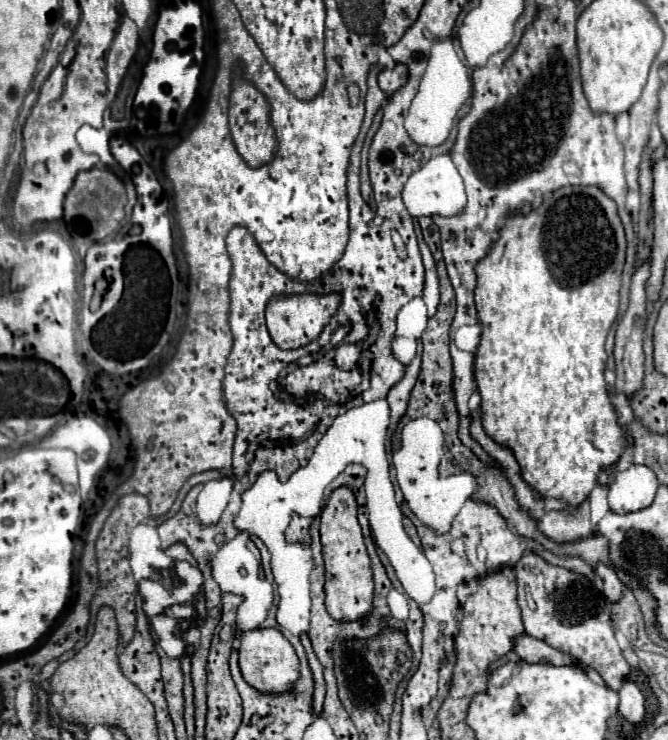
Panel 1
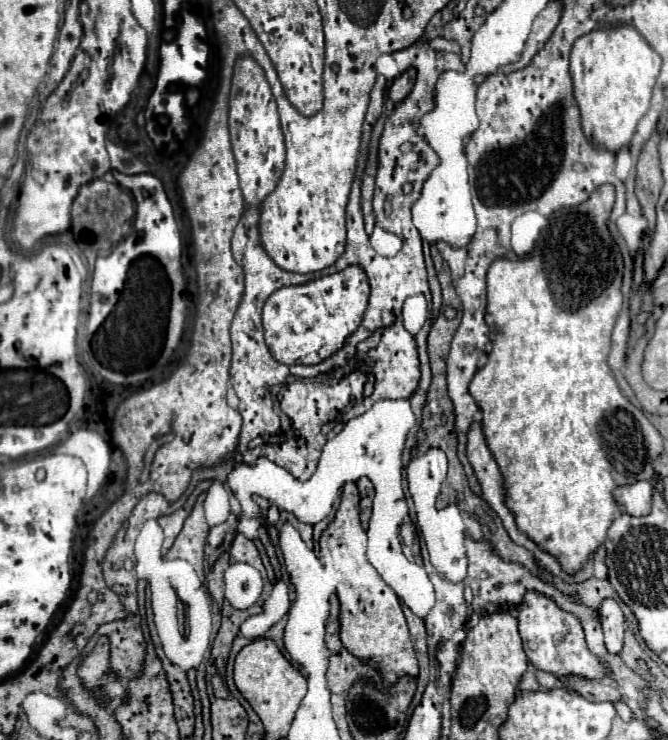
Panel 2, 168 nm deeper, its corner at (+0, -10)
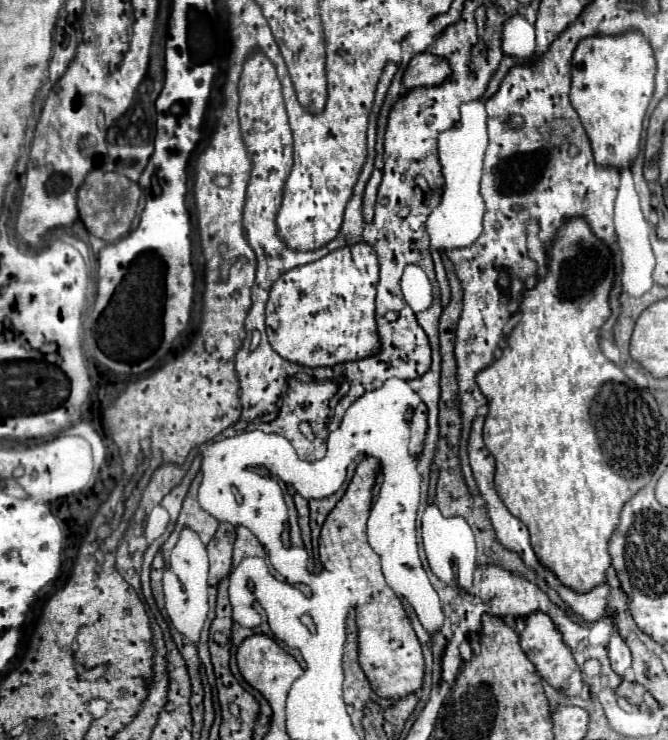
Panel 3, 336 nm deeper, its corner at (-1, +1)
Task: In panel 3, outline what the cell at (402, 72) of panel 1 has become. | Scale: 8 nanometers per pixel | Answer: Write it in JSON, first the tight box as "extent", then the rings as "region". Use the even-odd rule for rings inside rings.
{"extent":[403,54,451,88],"region":[[[415,54],[405,70],[403,84],[407,88],[419,88],[419,86],[439,86],[451,76],[451,66],[445,58],[439,58],[435,54]]]}

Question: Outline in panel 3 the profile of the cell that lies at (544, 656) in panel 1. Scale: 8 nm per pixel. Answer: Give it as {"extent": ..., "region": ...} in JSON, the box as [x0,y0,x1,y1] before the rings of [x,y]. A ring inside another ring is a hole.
{"extent":[619,680,647,706],"region":[[[623,680],[621,686],[619,686],[619,696],[627,698],[627,700],[629,700],[631,704],[635,704],[635,706],[643,706],[645,694],[647,694],[647,688],[641,686],[641,684],[633,684],[633,682]]]}

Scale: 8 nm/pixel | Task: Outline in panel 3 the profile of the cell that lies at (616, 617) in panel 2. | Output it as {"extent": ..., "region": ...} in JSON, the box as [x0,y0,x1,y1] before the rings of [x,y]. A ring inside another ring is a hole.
{"extent":[609,630,631,676],"region":[[[613,630],[611,634],[611,642],[609,642],[609,660],[611,660],[611,668],[615,674],[619,676],[627,676],[629,668],[631,668],[631,652],[629,646],[625,644],[625,640],[619,638],[617,630]]]}

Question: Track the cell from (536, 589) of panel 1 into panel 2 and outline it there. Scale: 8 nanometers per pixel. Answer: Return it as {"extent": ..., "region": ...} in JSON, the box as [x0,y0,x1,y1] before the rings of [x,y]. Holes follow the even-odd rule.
{"extent":[518,591,610,679],"region":[[[526,591],[518,611],[518,623],[520,623],[520,637],[524,641],[524,651],[530,663],[534,663],[534,667],[552,675],[574,673],[586,679],[604,679],[610,675],[606,661],[590,653],[580,619],[560,609],[550,597],[538,591]]]}

